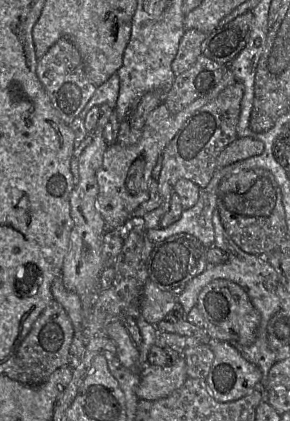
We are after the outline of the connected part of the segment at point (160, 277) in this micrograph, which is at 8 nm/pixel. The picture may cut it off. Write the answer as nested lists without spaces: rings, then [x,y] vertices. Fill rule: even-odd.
[[[187,233],[173,235],[155,244],[147,260],[148,280],[167,291],[185,285],[209,267],[207,249]]]

